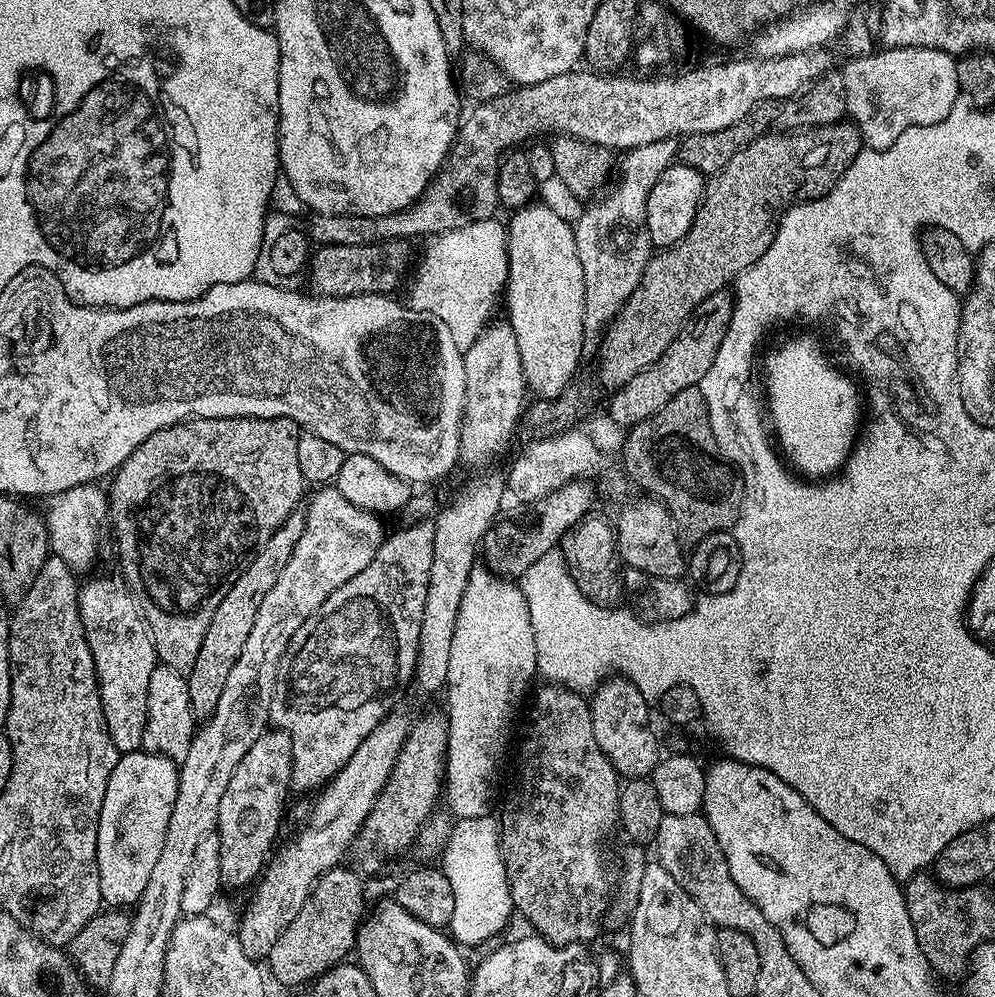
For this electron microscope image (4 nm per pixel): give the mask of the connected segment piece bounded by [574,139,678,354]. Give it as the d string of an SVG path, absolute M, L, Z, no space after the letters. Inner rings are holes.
M675 139L651 142L650 145L638 146L636 149L625 151L618 160L618 171L611 185L612 192L605 191L599 198L593 199L585 207L589 208L577 220L574 220L578 262L582 262L582 278L584 279L582 318L584 319L583 351L585 353L595 353L599 349L606 326L615 320L626 306L630 294L634 294L634 290L639 288L642 282L646 266L654 255L654 245L646 230L646 202L650 198L650 190L654 190L654 182L662 178L664 171L677 159L677 156L678 144Z

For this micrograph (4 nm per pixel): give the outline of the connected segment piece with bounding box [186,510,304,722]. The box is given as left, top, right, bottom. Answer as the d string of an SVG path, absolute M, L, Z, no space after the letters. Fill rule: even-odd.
M297 510L289 514L286 522L274 530L270 542L258 550L254 562L242 570L242 578L230 586L218 610L214 610L214 618L210 618L210 626L202 638L202 650L198 650L198 658L186 674L190 710L197 721L203 722L214 714L214 706L218 706L218 698L222 698L222 689L226 687L226 678L230 678L230 670L234 670L234 662L238 662L238 654L242 654L242 646L246 646L246 638L250 638L250 630L254 630L254 618L258 618L258 610L266 594L270 594L274 582L278 582L282 570L286 570L286 562L290 562L290 554L294 554L294 546L298 546L303 529L304 512Z

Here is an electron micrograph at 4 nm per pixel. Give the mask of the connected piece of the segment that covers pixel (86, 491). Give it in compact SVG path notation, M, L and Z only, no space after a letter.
M95 483L79 484L65 492L59 492L56 496L47 497L45 508L42 508L44 525L48 528L48 547L51 555L62 558L66 566L77 574L83 574L96 560L100 552L100 543L104 540L104 527L110 524L110 505L105 489Z

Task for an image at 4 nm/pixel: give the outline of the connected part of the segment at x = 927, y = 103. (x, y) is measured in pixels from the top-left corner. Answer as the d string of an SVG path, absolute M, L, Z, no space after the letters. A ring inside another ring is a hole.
M887 47L864 57L849 59L840 72L846 87L847 112L851 123L859 130L865 147L884 151L893 146L904 130L914 126L934 125L944 120L960 98L956 61L955 57L944 51L914 47Z

